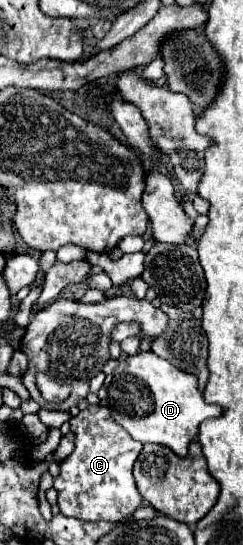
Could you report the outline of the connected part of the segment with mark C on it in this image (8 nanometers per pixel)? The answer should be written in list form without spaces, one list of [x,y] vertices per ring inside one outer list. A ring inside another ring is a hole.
[[[102,404],[88,406],[78,416],[70,418],[70,430],[74,432],[74,452],[60,462],[60,474],[54,478],[60,512],[86,522],[128,520],[144,502],[132,476],[132,466],[142,444],[126,434]]]

